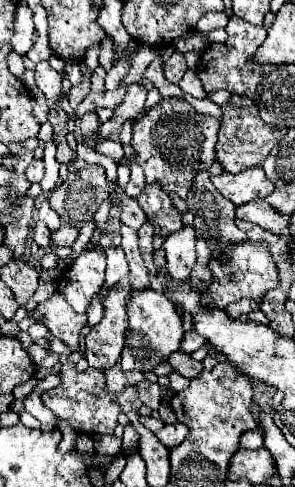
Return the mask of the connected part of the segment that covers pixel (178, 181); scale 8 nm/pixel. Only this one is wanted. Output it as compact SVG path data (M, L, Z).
M182 98L162 100L146 114L142 114L134 122L134 136L130 144L136 150L136 162L144 168L146 182L156 180L162 184L164 192L176 192L180 198L186 200L190 188L194 186L196 172L207 170L216 160L214 146L218 138L218 126L218 118L198 114Z

